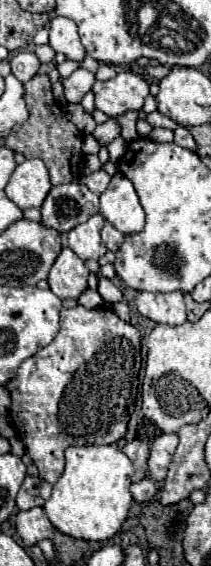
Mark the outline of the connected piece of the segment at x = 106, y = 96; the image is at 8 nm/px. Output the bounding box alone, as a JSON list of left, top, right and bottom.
[95,71,149,117]

